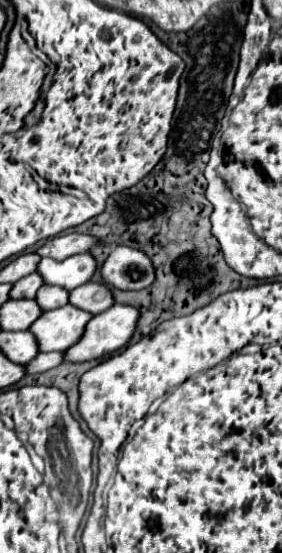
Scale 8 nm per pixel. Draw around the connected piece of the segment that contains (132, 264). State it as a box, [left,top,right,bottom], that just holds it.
[100,246,154,290]

